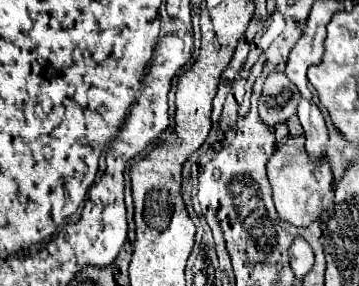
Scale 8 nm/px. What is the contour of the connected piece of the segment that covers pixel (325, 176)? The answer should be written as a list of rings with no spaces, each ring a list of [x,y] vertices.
[[[289,137],[285,143],[279,143],[267,163],[267,173],[273,187],[273,201],[283,221],[297,227],[307,227],[321,217],[323,199],[333,189],[331,167],[327,161],[321,161],[317,165],[309,161],[309,155],[303,147],[303,137]]]

